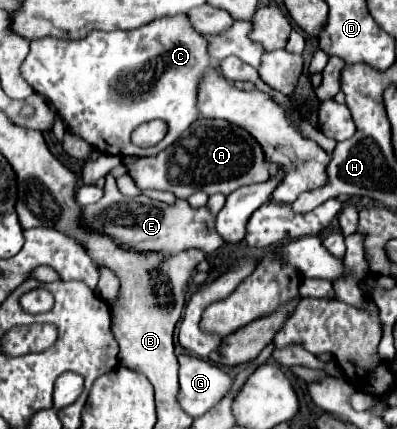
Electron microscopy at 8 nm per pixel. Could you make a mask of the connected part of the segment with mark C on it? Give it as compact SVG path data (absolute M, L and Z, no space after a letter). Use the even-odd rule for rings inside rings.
M173 16L153 20L153 24L145 24L145 28L137 30L91 30L81 40L65 40L55 36L35 38L31 42L29 56L21 66L21 74L37 94L45 96L57 108L57 114L63 118L67 128L87 140L99 152L113 156L157 156L199 118L197 92L201 78L211 66L213 62L205 36L193 28L187 16ZM155 118L167 122L167 136L153 148L139 148L131 144L131 132L139 124Z

